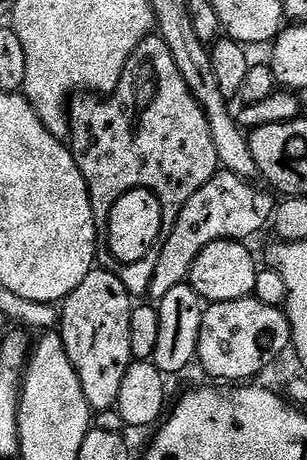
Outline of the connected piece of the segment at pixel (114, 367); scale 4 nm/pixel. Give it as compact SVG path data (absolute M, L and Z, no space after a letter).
M94 269L63 300L58 333L66 353L78 373L82 393L93 412L111 411L122 389L122 377L134 361L131 353L131 315L133 296L116 274L107 269Z

